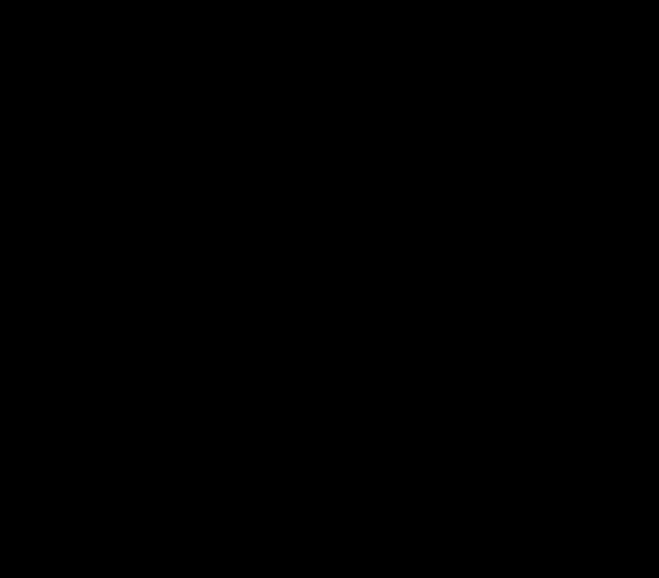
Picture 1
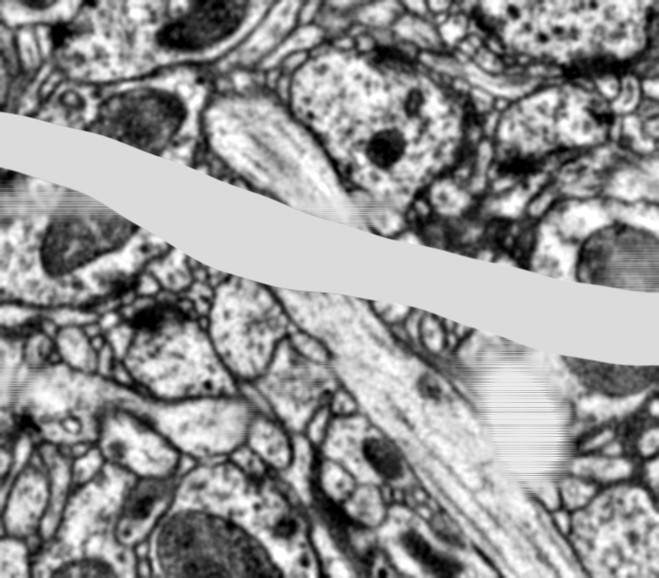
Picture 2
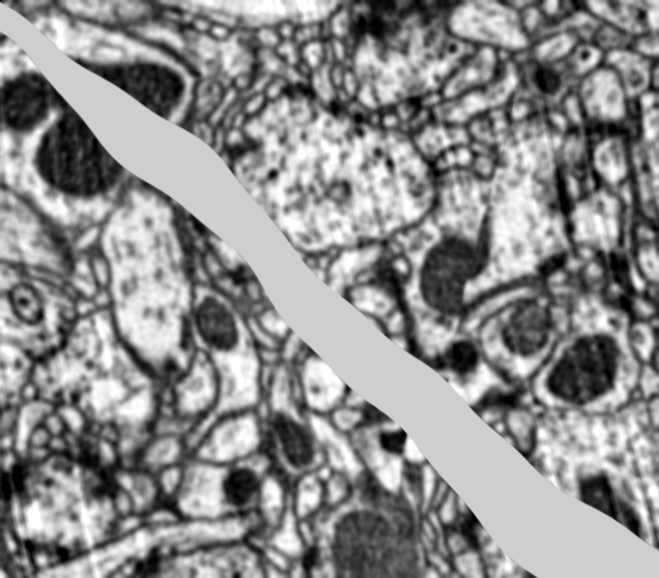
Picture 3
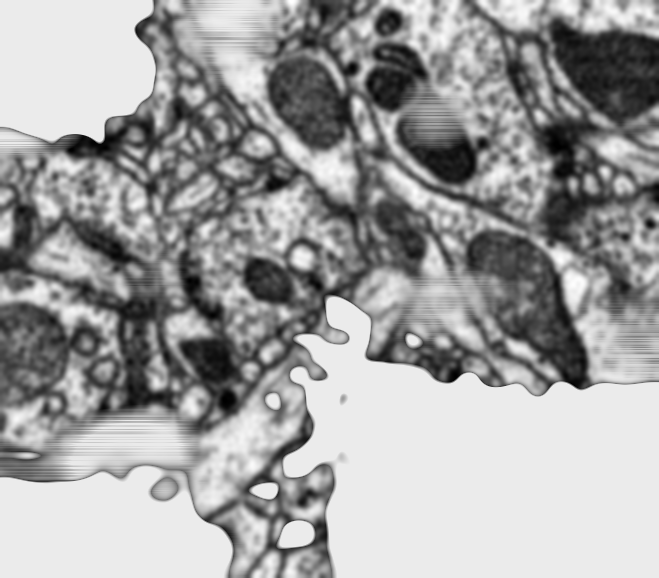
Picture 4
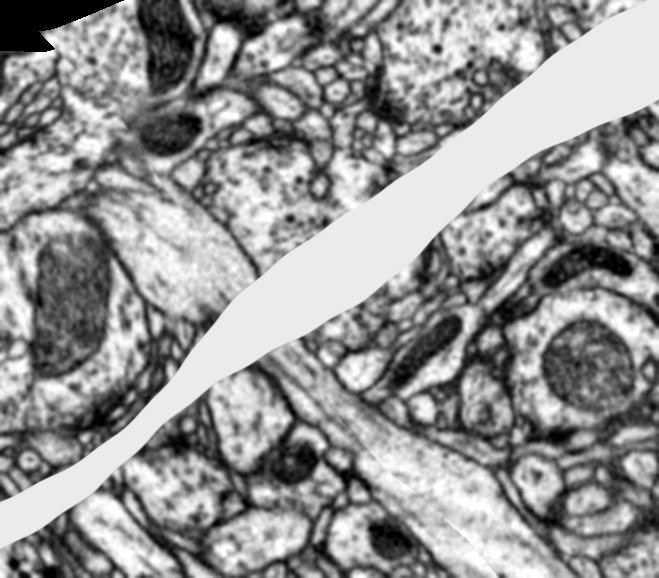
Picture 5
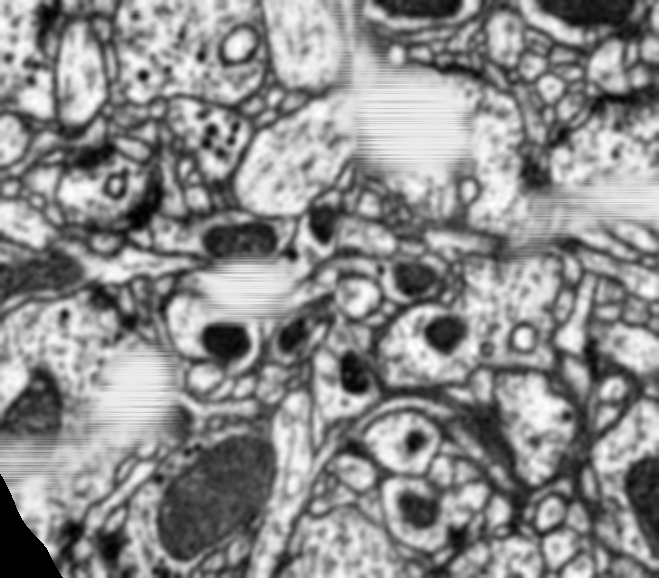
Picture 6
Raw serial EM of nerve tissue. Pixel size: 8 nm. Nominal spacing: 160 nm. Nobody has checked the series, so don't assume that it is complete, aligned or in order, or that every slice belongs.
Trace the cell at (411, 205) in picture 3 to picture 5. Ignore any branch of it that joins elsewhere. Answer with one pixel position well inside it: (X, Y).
(259, 188)

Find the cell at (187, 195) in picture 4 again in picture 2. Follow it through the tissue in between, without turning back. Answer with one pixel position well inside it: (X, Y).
(408, 28)

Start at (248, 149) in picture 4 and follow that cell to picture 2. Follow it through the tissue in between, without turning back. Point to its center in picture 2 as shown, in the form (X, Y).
(381, 14)

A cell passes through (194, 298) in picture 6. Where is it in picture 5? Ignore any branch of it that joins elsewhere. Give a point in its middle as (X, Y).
(363, 535)

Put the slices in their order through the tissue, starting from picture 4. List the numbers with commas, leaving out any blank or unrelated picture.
4, 2, 5, 6, 3

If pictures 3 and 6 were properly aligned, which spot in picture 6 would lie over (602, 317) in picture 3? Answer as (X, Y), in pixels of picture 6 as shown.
(482, 488)

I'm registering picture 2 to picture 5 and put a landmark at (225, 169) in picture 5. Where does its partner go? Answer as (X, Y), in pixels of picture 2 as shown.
(319, 75)

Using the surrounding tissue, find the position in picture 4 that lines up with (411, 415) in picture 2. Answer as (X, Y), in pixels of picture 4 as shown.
(201, 484)

